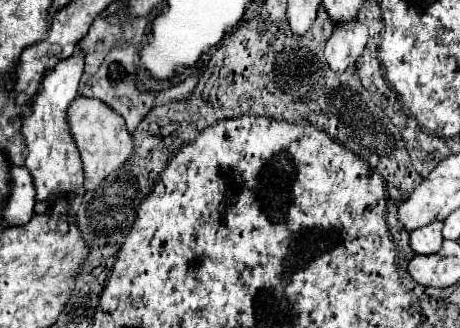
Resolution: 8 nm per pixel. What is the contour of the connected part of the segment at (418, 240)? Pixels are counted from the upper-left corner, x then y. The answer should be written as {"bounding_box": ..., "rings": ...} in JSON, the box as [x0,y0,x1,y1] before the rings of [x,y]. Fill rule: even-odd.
{"bounding_box":[411,221,443,255],"rings":[[[433,221],[425,227],[411,231],[411,247],[419,255],[431,255],[441,249],[443,235],[441,235],[441,221]]]}

